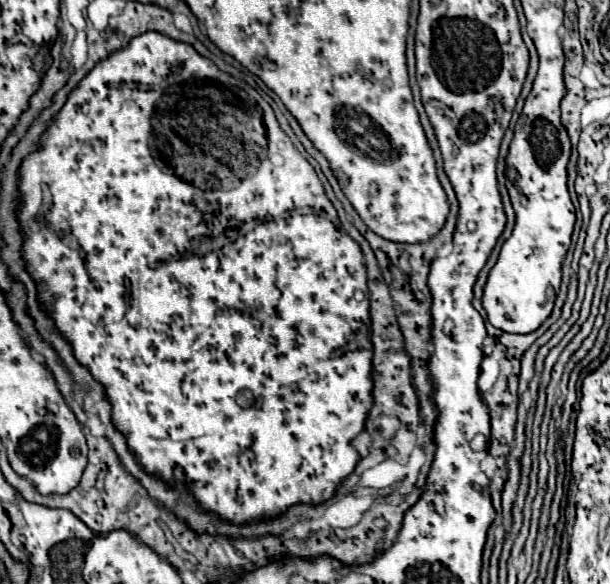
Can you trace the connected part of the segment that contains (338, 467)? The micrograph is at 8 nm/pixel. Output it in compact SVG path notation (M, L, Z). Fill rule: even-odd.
M143 34L139 38L133 38L127 48L111 54L111 58L103 60L99 66L79 82L79 86L71 92L65 106L57 114L53 126L43 134L41 148L27 156L21 166L21 192L23 192L23 208L21 208L21 222L25 230L25 260L29 266L31 276L39 284L39 300L45 304L47 312L53 316L57 328L71 340L73 350L81 364L85 364L91 374L105 386L107 398L113 404L113 420L121 432L129 438L129 448L139 456L141 464L147 468L147 472L159 474L167 482L177 482L177 488L189 490L197 500L201 510L211 510L225 518L227 522L243 524L247 520L277 516L285 512L291 504L297 502L325 502L331 498L341 484L341 480L351 474L355 468L359 454L349 444L365 426L367 412L371 408L373 396L371 396L371 342L367 328L371 320L367 318L367 270L363 270L363 252L359 250L359 244L339 226L337 212L329 198L325 196L325 190L311 168L311 164L295 150L291 140L285 136L285 132L279 128L275 114L271 106L255 94L255 102L263 110L263 122L267 130L267 158L257 168L255 176L249 176L241 182L241 186L233 190L219 190L211 192L209 200L219 202L217 220L215 222L203 222L203 216L193 204L195 186L189 182L183 182L181 178L175 178L171 174L161 172L161 168L155 164L151 152L149 152L149 138L151 138L151 114L155 102L161 98L163 90L175 82L175 76L183 78L185 82L191 80L215 80L215 66L211 62L199 62L205 60L203 56L195 54L191 46L183 42L175 42L171 38L163 38L163 34ZM31 188L41 188L39 196L31 196ZM53 194L51 204L47 208L47 196ZM63 234L71 234L71 240L77 248L69 248L63 244ZM131 234L149 234L149 246L143 244L143 240L131 238ZM231 234L229 242L217 250L211 250L205 256L197 256L195 248L199 246L201 238L223 238ZM355 292L363 292L363 300L355 298ZM361 334L361 348L353 350L355 338ZM349 346L351 348L341 354L333 356L335 350ZM239 390L251 390L255 402L249 408L237 406L237 392ZM179 474L185 476L185 486L179 486Z

